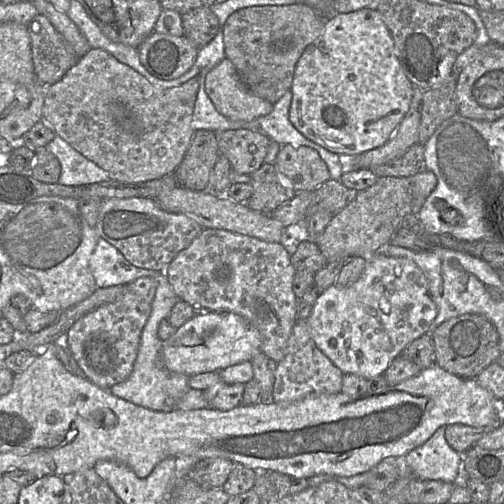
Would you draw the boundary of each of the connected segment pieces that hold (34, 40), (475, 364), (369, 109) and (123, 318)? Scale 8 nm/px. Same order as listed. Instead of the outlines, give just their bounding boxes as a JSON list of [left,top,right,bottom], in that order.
[[27,14,81,87],[431,314,501,379],[289,7,414,157],[65,278,157,390]]

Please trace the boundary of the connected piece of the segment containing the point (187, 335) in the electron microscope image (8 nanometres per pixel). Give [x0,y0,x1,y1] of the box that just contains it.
[162,312,261,377]

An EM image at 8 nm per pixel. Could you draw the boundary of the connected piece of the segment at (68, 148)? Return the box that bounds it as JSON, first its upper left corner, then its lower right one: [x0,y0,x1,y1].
[47,134,111,187]

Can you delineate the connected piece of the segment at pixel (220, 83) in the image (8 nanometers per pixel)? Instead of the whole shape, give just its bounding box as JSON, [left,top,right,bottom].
[205,58,274,121]

